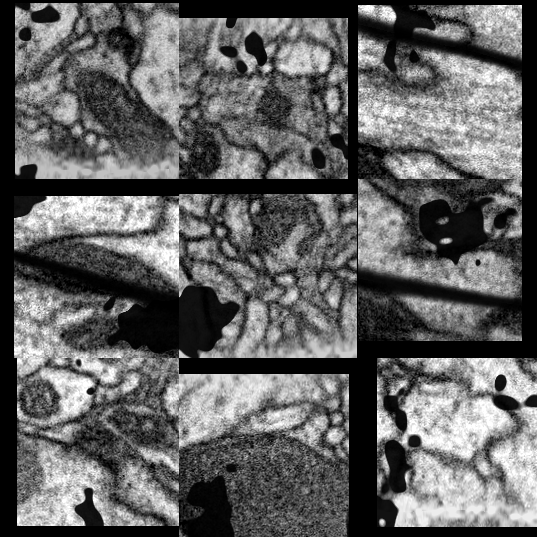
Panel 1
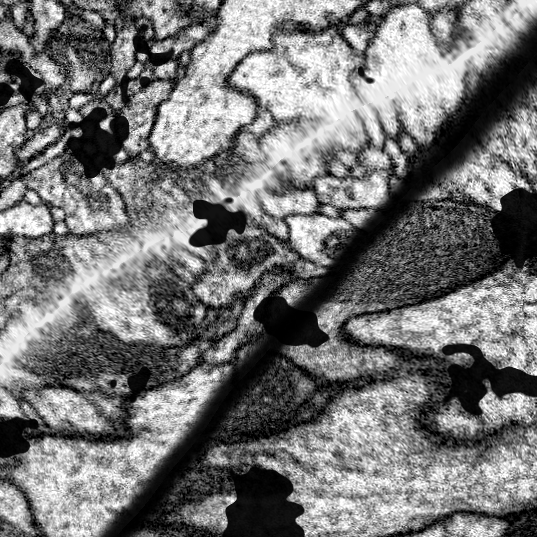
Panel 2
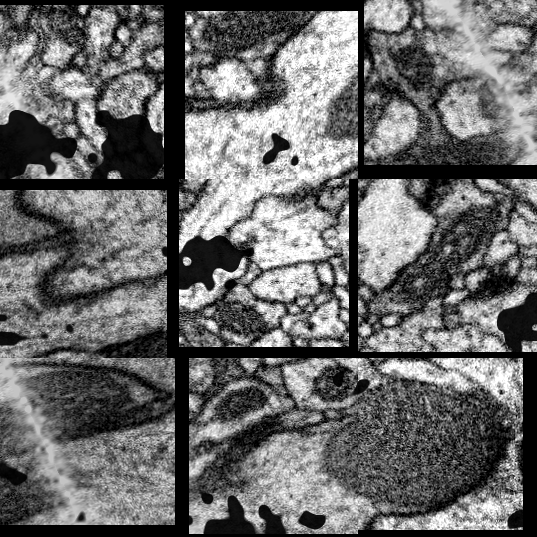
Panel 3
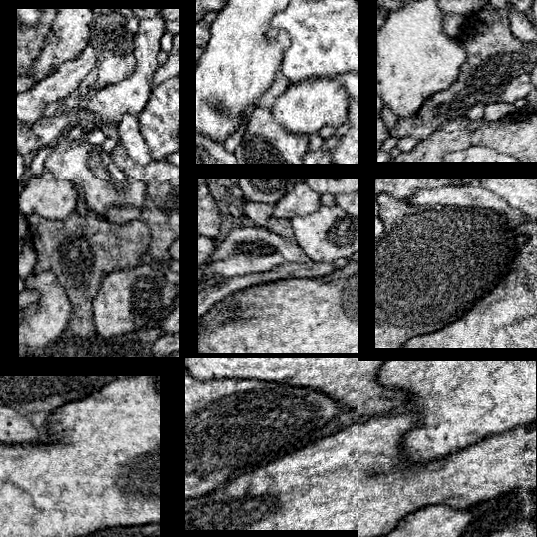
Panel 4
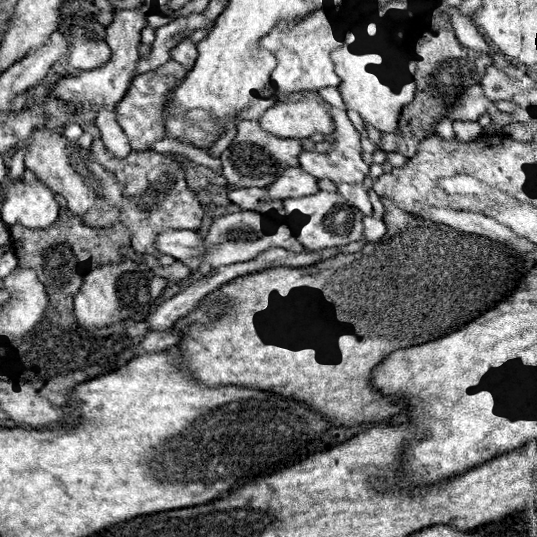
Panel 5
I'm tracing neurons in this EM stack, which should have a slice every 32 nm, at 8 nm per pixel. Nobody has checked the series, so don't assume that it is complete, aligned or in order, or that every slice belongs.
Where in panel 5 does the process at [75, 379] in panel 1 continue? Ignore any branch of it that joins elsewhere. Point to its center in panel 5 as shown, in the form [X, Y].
[325, 221]

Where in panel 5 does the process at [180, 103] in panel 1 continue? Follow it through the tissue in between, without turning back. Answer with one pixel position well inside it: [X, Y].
[185, 245]

